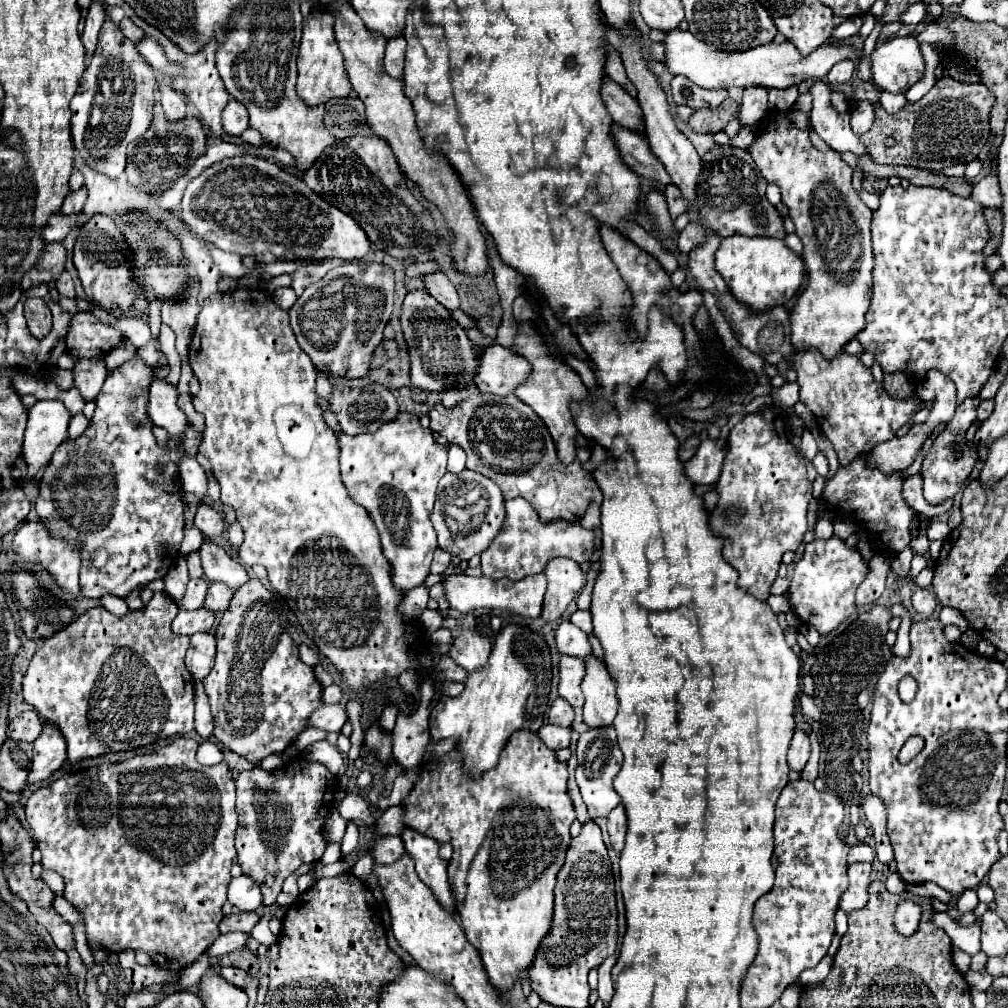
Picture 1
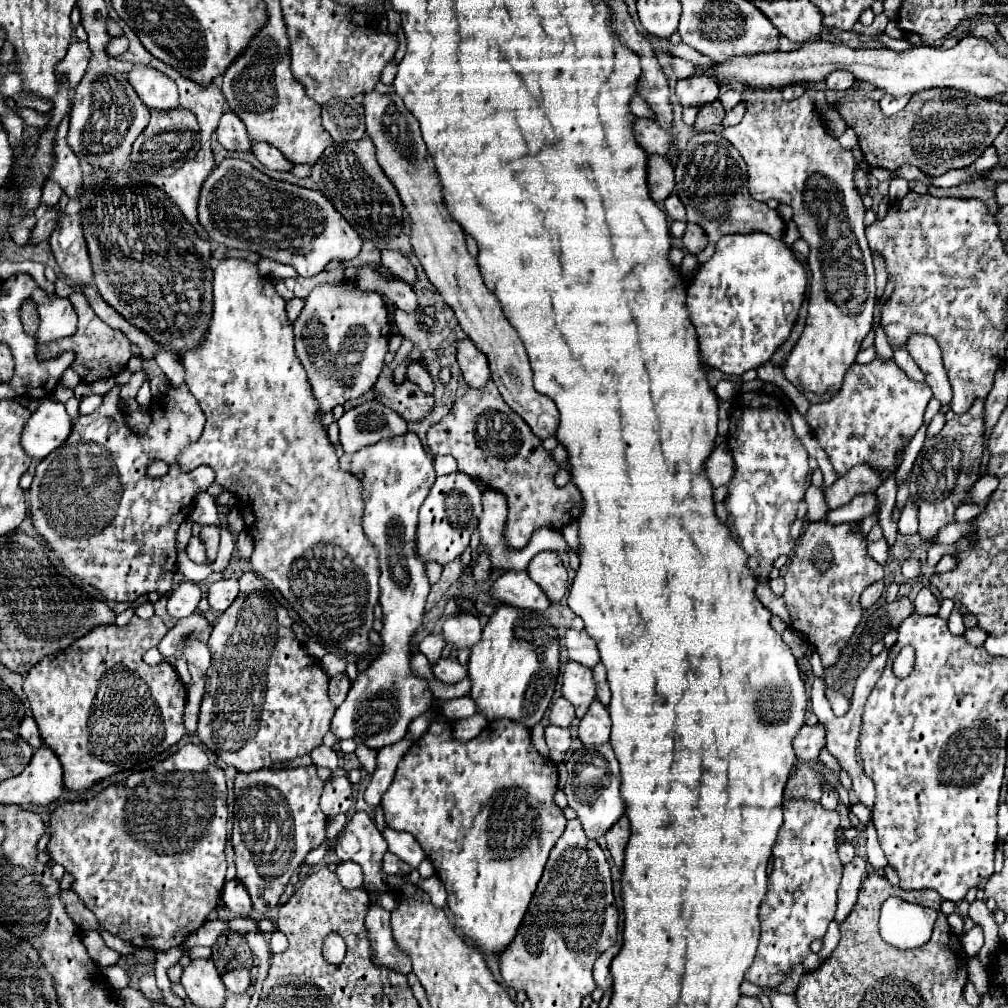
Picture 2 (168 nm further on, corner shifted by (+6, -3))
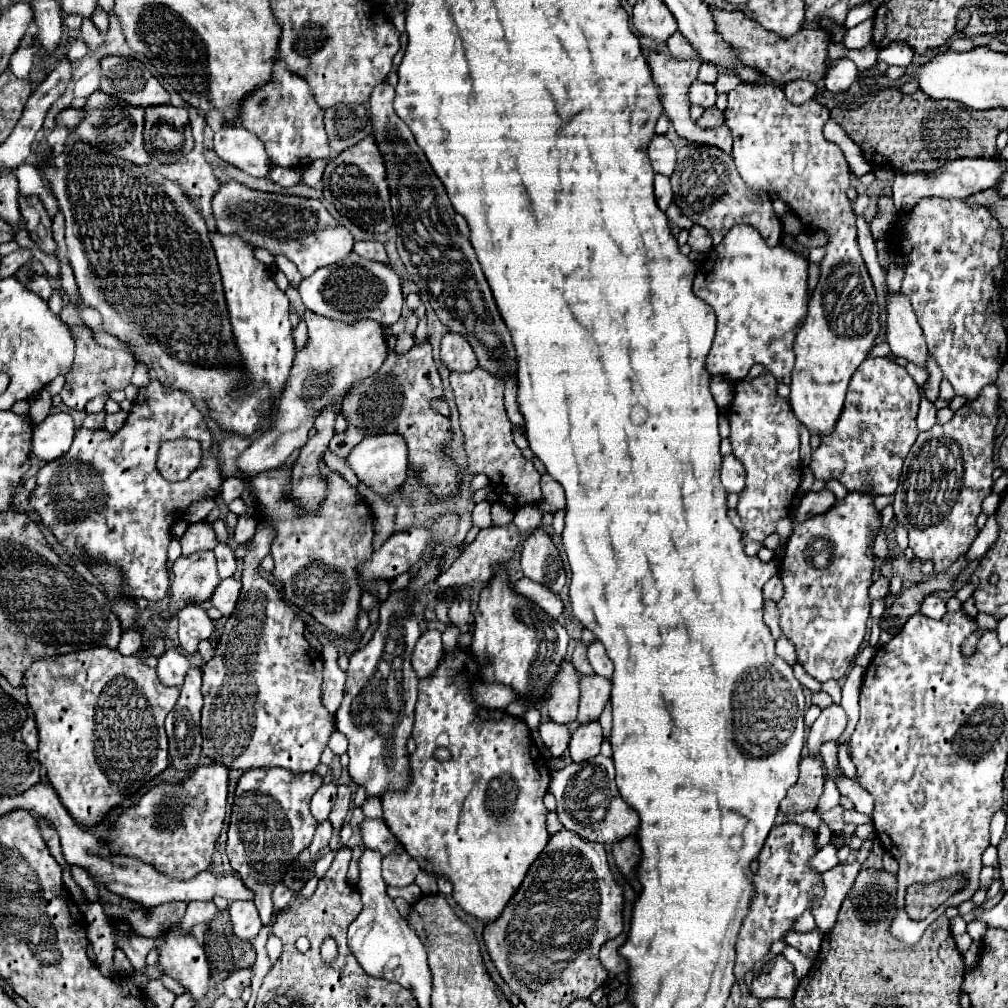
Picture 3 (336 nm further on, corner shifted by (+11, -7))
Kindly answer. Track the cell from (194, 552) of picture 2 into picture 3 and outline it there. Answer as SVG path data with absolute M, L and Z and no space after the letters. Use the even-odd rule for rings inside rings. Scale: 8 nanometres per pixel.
M196 523L186 529L186 533L180 537L180 543L182 543L182 555L192 555L202 551L204 547L216 545L216 533L212 525Z

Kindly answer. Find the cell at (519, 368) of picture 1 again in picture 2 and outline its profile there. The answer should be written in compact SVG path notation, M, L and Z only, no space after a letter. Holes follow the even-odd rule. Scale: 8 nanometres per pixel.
M463 339L457 345L457 363L461 367L467 385L471 387L483 387L483 383L487 383L487 379L491 377L487 357L469 339Z

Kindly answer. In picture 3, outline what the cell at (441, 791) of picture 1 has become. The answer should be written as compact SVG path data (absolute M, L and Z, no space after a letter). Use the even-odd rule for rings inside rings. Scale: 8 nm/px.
M458 649L454 655L444 657L434 675L420 679L412 731L416 751L410 755L410 785L404 791L386 791L380 799L384 823L406 847L406 853L412 855L426 873L446 877L454 885L452 897L456 905L486 925L502 915L506 903L522 885L526 871L550 839L546 829L548 809L542 805L542 797L550 785L550 769L522 719L498 709L484 709L470 701L468 687L476 681L472 677L476 677L476 663L468 651ZM440 747L450 751L448 761L434 757Z

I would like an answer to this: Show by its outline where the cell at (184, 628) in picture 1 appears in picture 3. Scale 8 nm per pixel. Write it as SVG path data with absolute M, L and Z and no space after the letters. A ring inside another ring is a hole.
M168 649L164 651L164 655L158 659L158 677L164 685L174 685L174 687L182 687L184 683L184 675L190 667L190 659L180 653L178 649Z

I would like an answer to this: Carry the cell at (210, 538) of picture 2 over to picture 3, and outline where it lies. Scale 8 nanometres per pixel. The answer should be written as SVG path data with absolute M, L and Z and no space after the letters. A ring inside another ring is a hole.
M200 551L190 557L180 557L172 565L172 601L170 607L160 613L162 619L170 619L180 607L188 603L202 603L210 599L212 591L220 583L216 573L216 557L214 551Z

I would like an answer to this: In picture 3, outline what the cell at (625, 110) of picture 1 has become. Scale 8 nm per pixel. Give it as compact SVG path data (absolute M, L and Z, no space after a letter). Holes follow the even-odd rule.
M654 135L648 143L648 157L652 163L652 169L662 175L670 175L674 171L676 163L676 149L668 135Z

